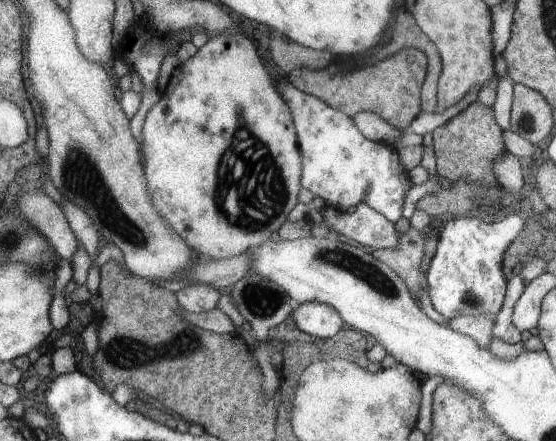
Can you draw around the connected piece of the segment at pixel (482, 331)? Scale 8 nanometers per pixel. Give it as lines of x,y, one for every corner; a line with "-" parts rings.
471,315
456,316
447,321
443,326
452,331
470,336
483,349
489,348
493,338
494,320
497,315
481,315
474,317

